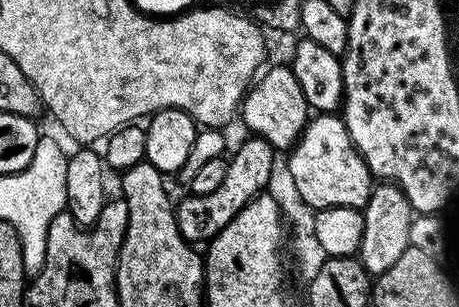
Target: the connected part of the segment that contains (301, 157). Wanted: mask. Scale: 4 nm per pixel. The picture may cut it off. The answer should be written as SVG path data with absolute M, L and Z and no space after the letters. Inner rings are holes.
M313 114L288 157L288 175L306 206L311 209L362 209L366 205L374 186L374 176L366 161L356 152L356 146L348 136L346 125L339 114Z

